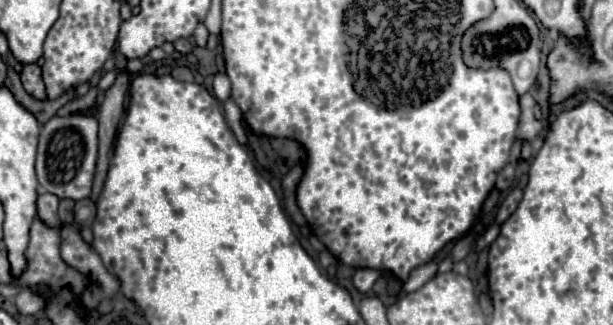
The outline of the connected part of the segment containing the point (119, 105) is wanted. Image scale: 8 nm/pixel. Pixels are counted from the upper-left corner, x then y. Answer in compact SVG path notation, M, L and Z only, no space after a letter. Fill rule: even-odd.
M120 70L116 74L114 84L106 90L106 98L98 110L98 120L100 120L100 154L98 154L98 164L96 164L96 176L94 176L94 186L92 186L92 200L98 198L104 180L106 180L106 172L108 172L108 150L114 142L116 136L116 128L120 122L120 116L124 112L124 98L128 92L128 84L130 84L130 74L128 70Z

